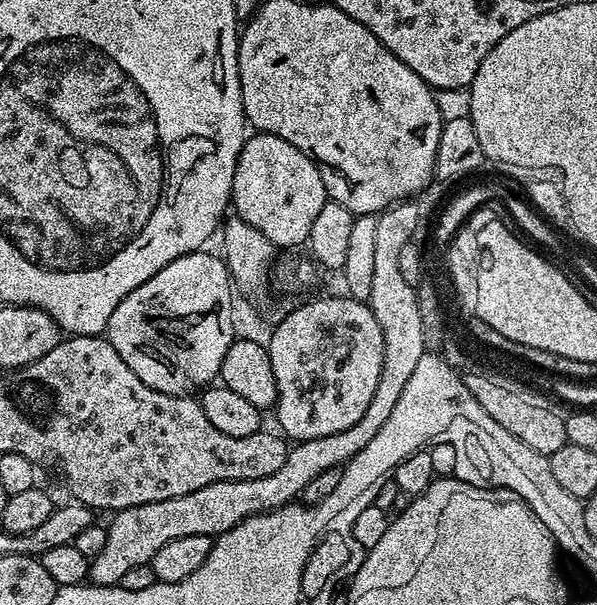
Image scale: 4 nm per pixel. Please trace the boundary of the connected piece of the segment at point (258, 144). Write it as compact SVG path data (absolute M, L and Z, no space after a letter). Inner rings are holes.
M255 132L244 141L233 172L231 206L245 224L253 224L277 248L306 243L313 219L328 202L327 189L315 162L293 144L272 134Z

